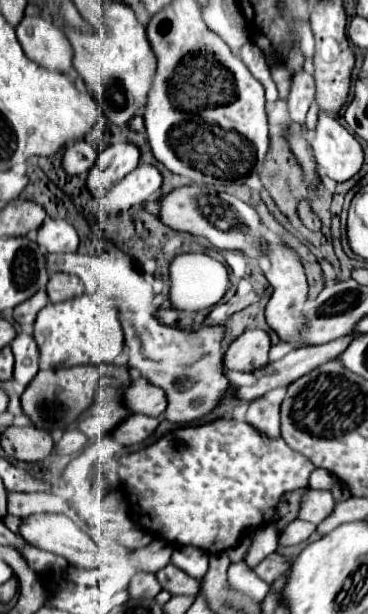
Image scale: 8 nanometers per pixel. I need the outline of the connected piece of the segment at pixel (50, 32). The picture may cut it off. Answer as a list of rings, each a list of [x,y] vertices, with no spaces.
[[[24,16],[16,26],[22,50],[50,70],[66,74],[72,66],[72,46],[66,36],[44,16]]]

